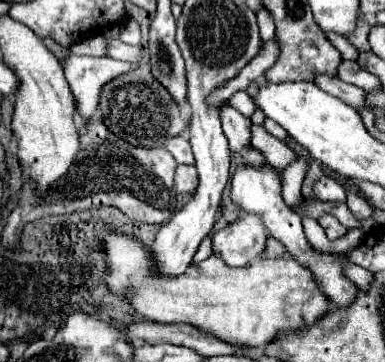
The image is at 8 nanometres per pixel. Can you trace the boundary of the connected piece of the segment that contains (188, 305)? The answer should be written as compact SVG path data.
M117 232L103 234L103 242L109 258L107 284L115 294L129 298L133 308L151 322L185 322L233 344L263 346L281 332L311 326L327 312L329 300L317 288L313 274L291 256L257 260L249 268L231 268L221 258L209 256L201 264L191 264L179 278L161 278L141 242Z

